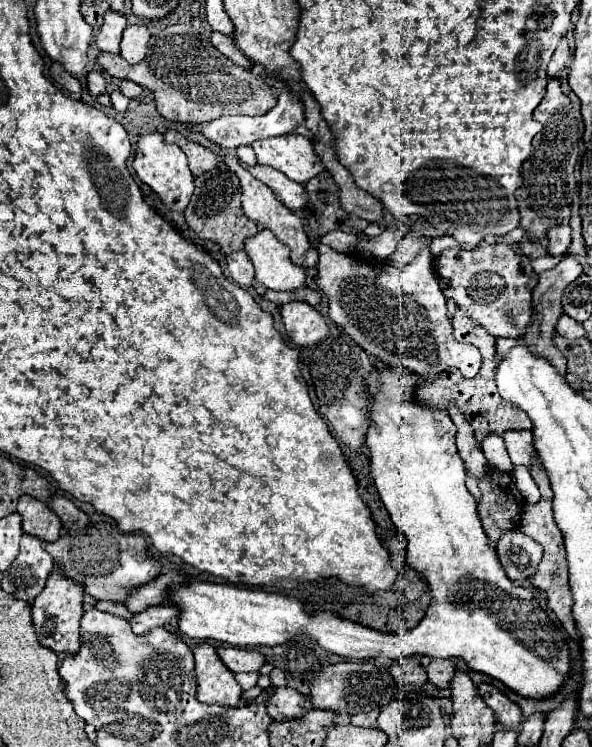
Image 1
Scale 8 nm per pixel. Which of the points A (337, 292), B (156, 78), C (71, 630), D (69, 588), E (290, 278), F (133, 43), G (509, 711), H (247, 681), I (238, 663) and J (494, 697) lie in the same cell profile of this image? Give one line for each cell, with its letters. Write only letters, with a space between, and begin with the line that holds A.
A
B
C D
E
F
G J
H
I

